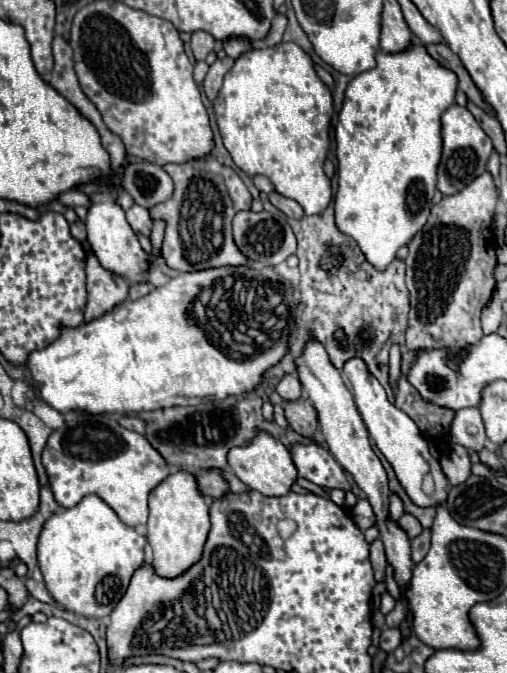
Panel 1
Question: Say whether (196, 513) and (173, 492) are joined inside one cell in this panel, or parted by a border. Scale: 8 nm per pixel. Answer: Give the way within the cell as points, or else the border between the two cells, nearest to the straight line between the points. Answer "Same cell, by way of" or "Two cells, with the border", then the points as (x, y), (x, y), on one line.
Same cell, by way of (186, 502)

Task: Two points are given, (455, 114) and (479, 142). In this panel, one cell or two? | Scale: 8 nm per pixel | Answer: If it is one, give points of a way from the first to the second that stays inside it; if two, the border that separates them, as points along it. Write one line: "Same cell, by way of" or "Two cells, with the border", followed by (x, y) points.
Same cell, by way of (464, 126)

